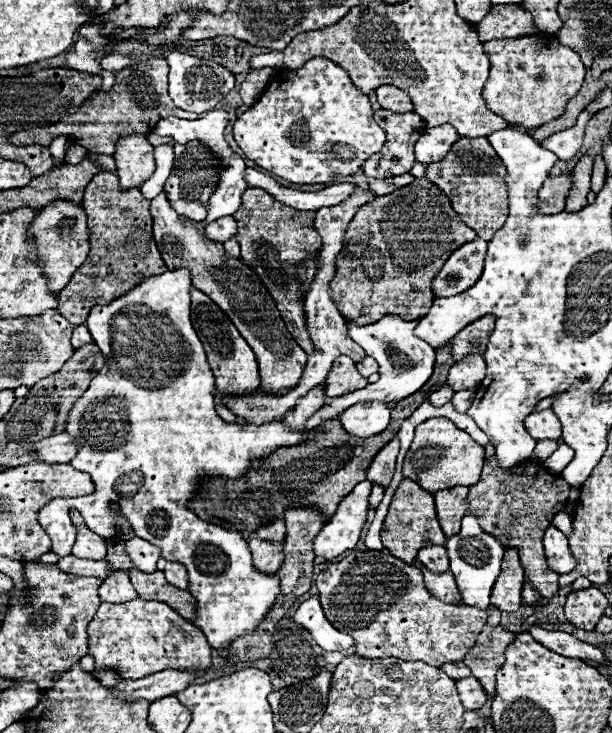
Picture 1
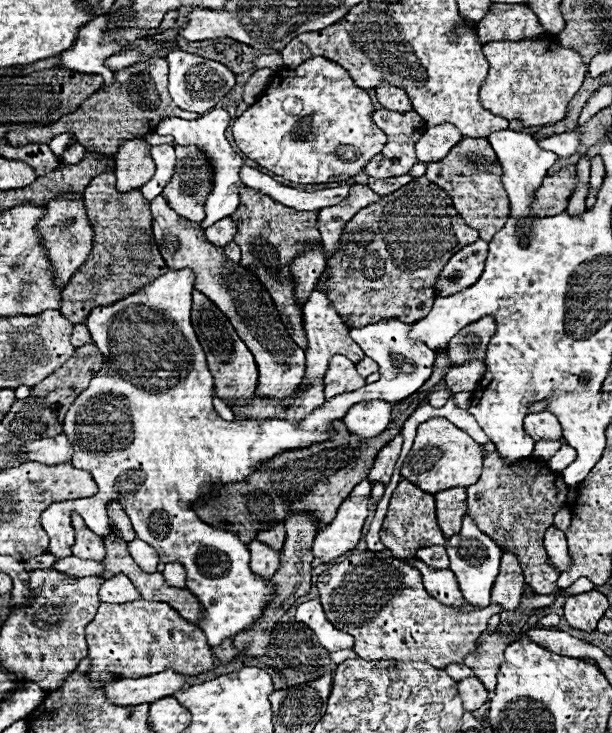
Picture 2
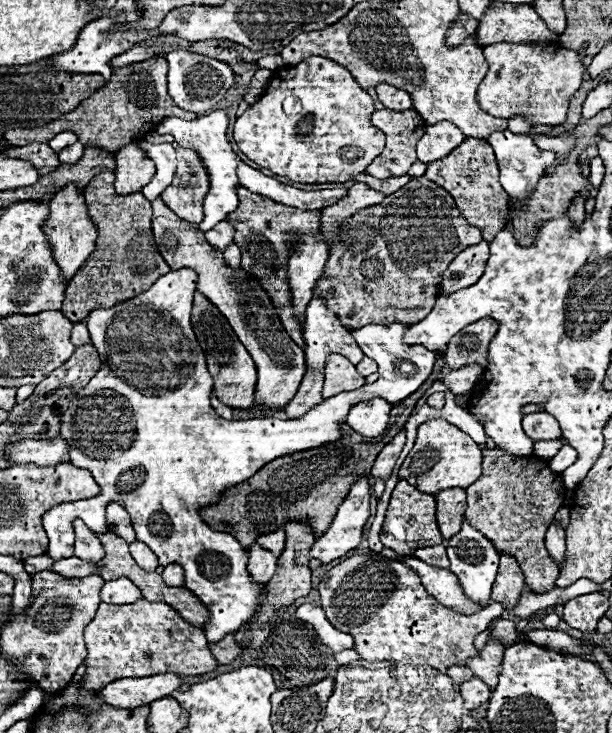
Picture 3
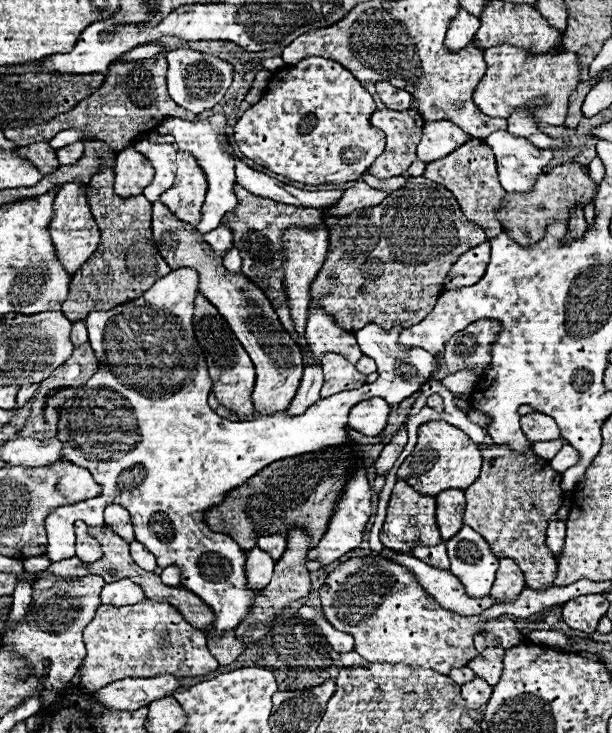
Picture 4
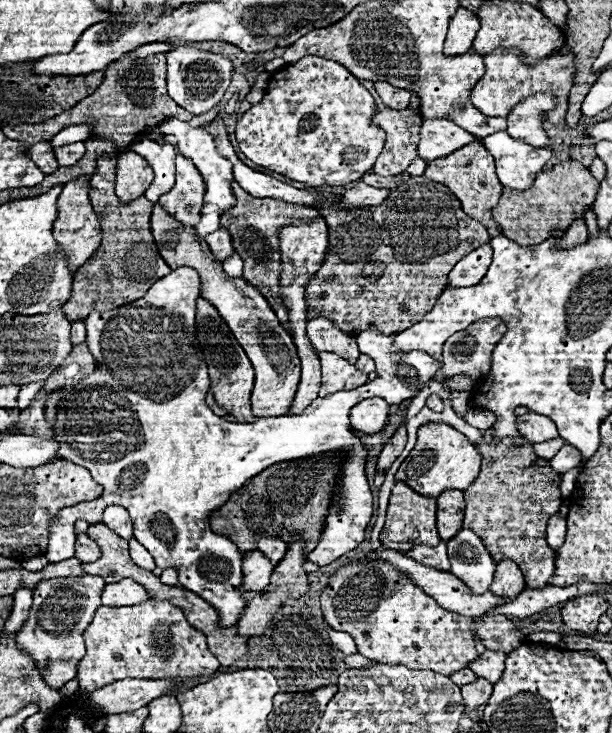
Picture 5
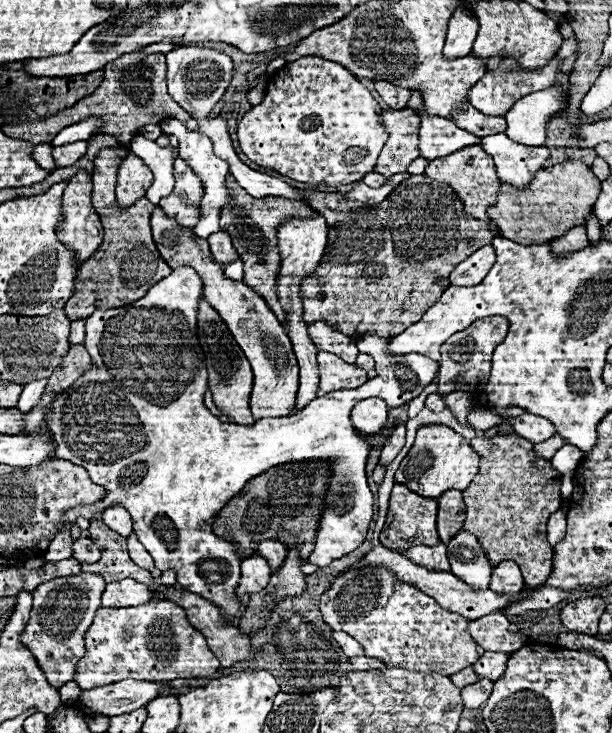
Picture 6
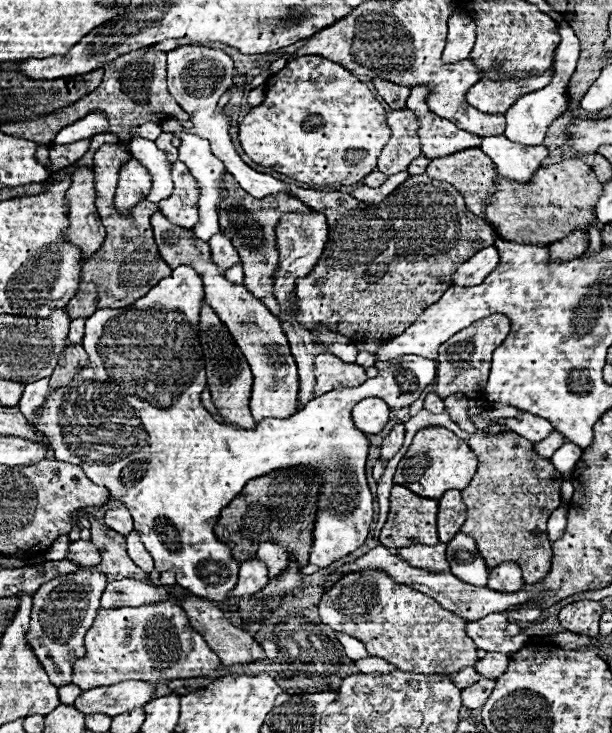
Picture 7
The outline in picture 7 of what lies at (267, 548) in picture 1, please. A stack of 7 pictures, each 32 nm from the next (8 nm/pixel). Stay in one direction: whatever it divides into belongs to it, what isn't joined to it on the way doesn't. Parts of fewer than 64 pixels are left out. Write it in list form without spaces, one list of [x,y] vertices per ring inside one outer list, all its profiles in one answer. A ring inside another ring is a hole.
[[[248,560],[240,566],[236,588],[232,588],[230,596],[252,596],[258,594],[268,584],[268,570],[260,560]]]

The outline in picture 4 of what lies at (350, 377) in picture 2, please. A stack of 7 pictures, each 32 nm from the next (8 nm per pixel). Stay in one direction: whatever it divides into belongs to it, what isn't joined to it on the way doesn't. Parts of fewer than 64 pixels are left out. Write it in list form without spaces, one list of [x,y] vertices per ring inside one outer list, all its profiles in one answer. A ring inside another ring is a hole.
[[[324,354],[322,356],[322,370],[324,370],[324,386],[320,396],[336,394],[340,390],[354,390],[366,382],[366,376],[354,368],[346,358],[340,354]]]

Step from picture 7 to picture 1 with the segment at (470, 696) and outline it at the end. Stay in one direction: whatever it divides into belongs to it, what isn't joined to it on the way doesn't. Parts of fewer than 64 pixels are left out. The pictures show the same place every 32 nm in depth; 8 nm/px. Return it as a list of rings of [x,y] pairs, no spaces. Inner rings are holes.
[[[472,676],[462,678],[456,682],[456,686],[458,686],[458,694],[460,694],[466,710],[478,710],[486,702],[486,692],[476,678],[472,678]]]

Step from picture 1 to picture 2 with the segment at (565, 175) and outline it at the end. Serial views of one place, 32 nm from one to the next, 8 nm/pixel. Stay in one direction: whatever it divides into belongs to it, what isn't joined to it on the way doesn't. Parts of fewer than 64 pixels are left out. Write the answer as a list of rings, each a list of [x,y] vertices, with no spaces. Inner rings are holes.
[[[564,166],[554,176],[546,176],[536,190],[534,202],[530,204],[532,220],[562,214],[578,184],[580,178],[576,174],[576,166]]]

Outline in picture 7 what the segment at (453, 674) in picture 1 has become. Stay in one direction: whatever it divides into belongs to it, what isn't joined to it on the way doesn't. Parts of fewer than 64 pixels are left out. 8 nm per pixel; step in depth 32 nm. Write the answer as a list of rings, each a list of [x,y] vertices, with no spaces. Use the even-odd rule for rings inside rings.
[[[464,668],[464,670],[460,670],[460,672],[456,674],[456,678],[454,678],[452,682],[454,682],[460,690],[464,690],[464,688],[468,688],[468,686],[476,684],[480,678],[482,678],[482,676],[480,676],[480,674],[476,674],[476,670],[474,670],[474,668]]]

